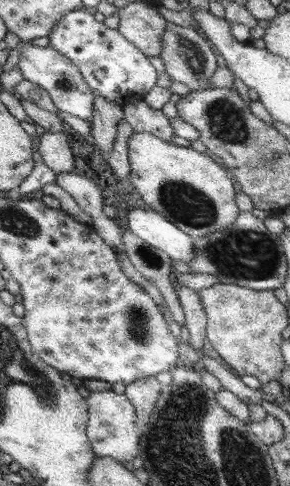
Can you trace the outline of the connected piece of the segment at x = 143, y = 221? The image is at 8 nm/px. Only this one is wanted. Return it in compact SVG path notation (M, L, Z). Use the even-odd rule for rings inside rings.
M132 207L126 217L128 228L137 237L167 253L174 263L189 263L195 257L193 238L157 211Z

